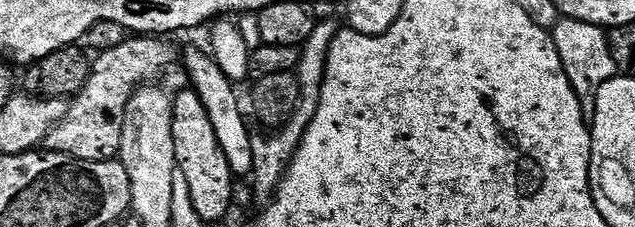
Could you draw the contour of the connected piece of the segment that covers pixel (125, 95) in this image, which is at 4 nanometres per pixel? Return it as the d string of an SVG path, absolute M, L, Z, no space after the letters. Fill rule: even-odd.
M129 36L126 37L125 42L119 44L117 48L111 48L110 51L103 51L101 53L98 53L91 62L92 73L90 73L89 76L89 83L87 83L85 87L83 87L80 94L76 95L75 101L72 103L72 105L70 105L67 116L63 116L63 120L59 120L59 124L55 124L55 128L49 135L46 136L43 143L44 149L54 150L55 152L59 152L60 154L66 154L67 156L71 156L75 160L83 160L84 162L114 161L114 159L116 159L121 153L121 141L123 140L123 120L125 119L125 113L127 112L127 104L131 100L131 96L136 90L141 89L141 87L143 86L160 83L162 81L160 78L164 76L165 69L167 69L168 66L176 60L176 58L178 61L179 54L176 54L176 52L173 51L173 46L169 42L172 41L166 40L164 37L161 36Z

